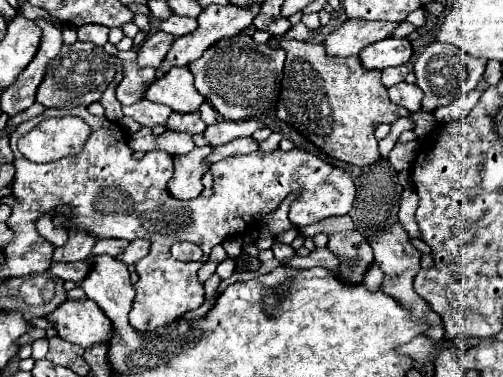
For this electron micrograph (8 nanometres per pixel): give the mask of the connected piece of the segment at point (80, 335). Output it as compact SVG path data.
M66 300L46 316L58 336L80 348L90 348L98 342L110 342L112 322L92 300Z

